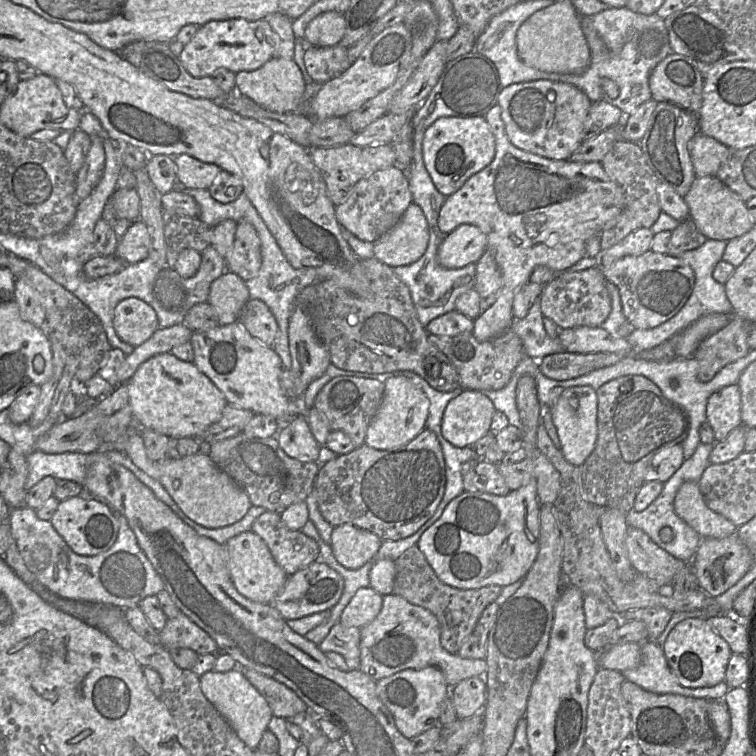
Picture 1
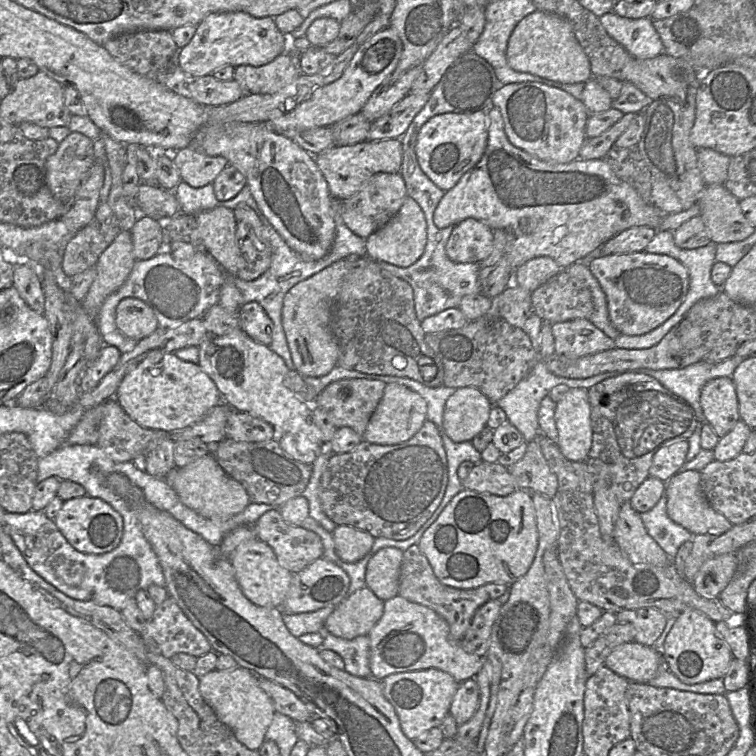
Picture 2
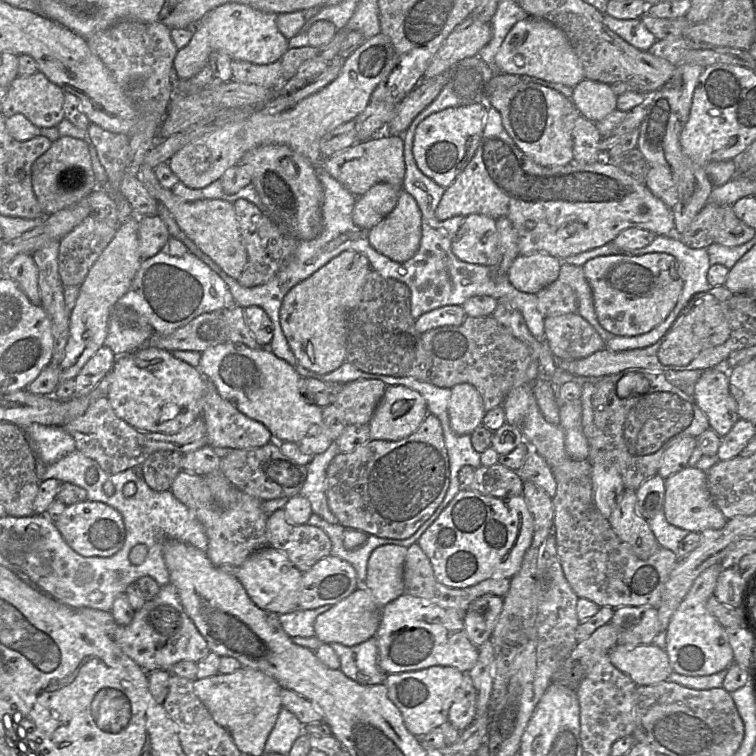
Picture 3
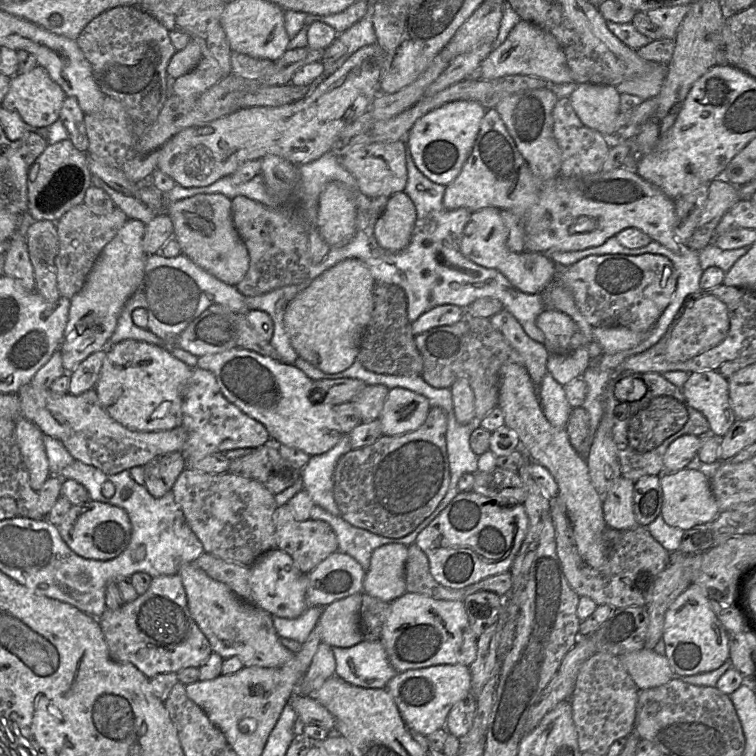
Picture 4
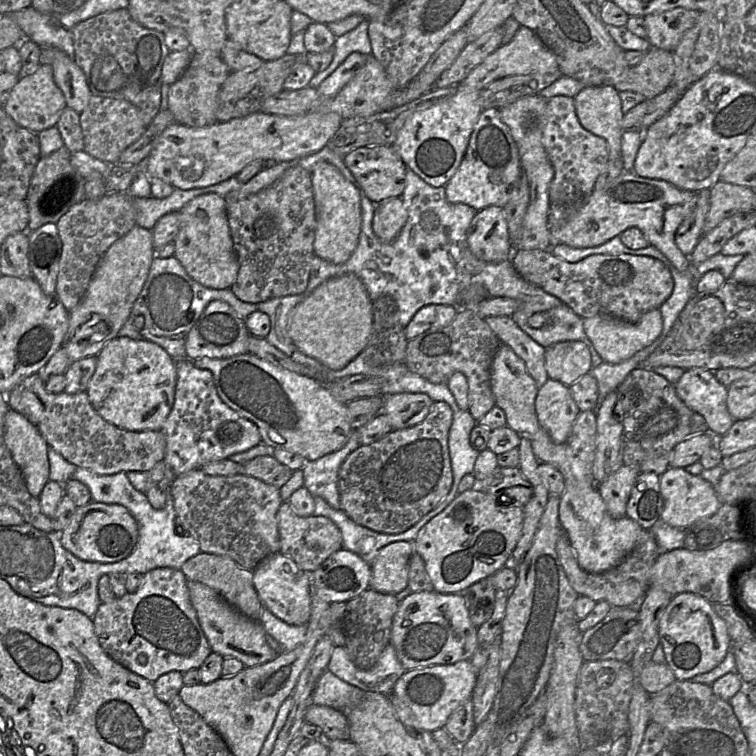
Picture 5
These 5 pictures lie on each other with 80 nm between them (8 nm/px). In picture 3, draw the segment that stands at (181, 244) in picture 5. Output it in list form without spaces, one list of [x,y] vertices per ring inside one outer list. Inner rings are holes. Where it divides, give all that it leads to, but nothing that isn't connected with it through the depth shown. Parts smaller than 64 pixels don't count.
[[[145,163],[140,166],[136,177],[158,203],[167,207],[186,236],[227,275],[238,280],[247,263],[247,252],[239,231],[233,203],[222,199],[185,201],[174,195],[170,189],[164,188],[157,179],[154,168]]]

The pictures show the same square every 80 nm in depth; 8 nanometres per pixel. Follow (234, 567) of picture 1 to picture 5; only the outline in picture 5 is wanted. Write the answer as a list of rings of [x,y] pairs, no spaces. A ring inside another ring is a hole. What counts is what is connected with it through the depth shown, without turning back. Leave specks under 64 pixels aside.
[[[278,552],[265,558],[253,570],[253,585],[264,608],[289,625],[307,624],[311,616],[310,574],[299,568],[295,561]]]

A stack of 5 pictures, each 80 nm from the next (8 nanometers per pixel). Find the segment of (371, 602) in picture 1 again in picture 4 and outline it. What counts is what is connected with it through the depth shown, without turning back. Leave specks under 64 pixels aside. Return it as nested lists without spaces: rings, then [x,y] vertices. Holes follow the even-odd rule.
[[[362,594],[336,600],[324,607],[315,626],[322,643],[350,648],[364,640],[360,625]]]

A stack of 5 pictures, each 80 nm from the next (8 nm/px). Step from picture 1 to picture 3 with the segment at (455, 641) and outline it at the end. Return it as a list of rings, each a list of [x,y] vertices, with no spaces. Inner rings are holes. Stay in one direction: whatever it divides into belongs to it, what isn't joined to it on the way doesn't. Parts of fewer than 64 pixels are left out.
[[[417,543],[412,544],[407,549],[404,563],[403,580],[405,591],[404,593],[418,598],[426,599],[445,609],[454,609],[460,615],[464,616],[469,605],[477,598],[483,595],[495,595],[499,597],[504,597],[510,587],[510,579],[505,577],[492,577],[467,588],[447,587],[442,583],[438,582],[438,580],[435,578],[429,558]]]

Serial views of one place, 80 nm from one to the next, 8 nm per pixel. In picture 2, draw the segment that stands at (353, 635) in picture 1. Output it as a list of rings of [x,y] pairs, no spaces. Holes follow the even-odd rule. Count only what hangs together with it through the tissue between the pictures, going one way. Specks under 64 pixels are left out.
[[[325,633],[322,645],[317,648],[332,650],[339,654],[344,661],[344,671],[361,678],[371,677],[370,669],[370,639],[368,635],[354,639],[344,639]]]

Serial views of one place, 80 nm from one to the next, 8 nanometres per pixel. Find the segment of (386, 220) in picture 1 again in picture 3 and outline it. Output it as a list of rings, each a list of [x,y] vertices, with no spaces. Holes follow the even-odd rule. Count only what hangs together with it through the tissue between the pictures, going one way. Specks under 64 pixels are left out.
[[[380,182],[358,196],[352,220],[360,229],[369,231],[380,223],[396,206],[403,187]]]

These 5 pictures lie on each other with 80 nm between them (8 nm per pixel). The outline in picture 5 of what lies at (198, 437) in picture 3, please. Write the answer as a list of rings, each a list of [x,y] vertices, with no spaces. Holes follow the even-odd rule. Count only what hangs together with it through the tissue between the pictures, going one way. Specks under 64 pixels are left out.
[[[38,374],[24,378],[6,393],[8,407],[25,416],[41,433],[48,446],[59,453],[66,461],[79,468],[90,470],[99,475],[118,472],[151,470],[164,459],[166,440],[162,431],[128,431],[105,421],[93,409],[86,392],[53,394],[45,390]]]

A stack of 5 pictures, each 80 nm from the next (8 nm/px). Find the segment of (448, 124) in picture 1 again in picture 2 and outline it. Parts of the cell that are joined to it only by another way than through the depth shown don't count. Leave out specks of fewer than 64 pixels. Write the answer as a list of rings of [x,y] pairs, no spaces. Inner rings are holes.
[[[486,111],[473,113],[443,113],[430,118],[420,129],[416,155],[423,172],[445,192],[453,188],[460,178],[482,157],[488,140]]]

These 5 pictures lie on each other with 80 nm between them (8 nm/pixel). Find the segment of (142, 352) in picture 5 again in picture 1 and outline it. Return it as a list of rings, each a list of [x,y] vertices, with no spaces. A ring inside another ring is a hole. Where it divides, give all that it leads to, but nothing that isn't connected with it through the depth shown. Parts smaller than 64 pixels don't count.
[[[161,353],[145,361],[127,382],[135,423],[169,438],[197,438],[217,422],[228,402],[224,394],[192,362]]]

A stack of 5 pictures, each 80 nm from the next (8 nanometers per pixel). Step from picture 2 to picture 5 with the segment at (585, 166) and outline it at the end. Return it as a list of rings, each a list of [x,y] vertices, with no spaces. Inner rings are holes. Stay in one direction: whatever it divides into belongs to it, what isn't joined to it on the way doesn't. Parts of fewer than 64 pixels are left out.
[[[483,109],[470,135],[463,160],[444,187],[446,199],[450,203],[466,204],[476,211],[488,206],[503,208],[518,187],[521,173],[518,148],[501,120],[500,110]],[[623,171],[610,184],[600,190],[593,190],[579,207],[552,206],[548,211],[548,230],[550,246],[566,244],[573,248],[600,246],[618,237],[629,228],[639,229],[647,238],[649,245],[659,250],[679,272],[689,270],[690,258],[683,255],[675,244],[675,233],[681,223],[689,216],[697,201],[697,192],[683,191],[673,185],[648,178],[642,178],[632,171]]]

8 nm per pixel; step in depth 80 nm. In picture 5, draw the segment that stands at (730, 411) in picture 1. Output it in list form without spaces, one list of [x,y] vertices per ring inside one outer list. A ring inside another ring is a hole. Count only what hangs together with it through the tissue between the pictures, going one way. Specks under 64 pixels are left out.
[[[692,368],[686,370],[677,383],[675,390],[683,403],[692,411],[702,415],[709,428],[709,433],[716,438],[725,435],[735,420],[727,408],[728,388],[722,385],[715,377],[714,372],[702,368]]]

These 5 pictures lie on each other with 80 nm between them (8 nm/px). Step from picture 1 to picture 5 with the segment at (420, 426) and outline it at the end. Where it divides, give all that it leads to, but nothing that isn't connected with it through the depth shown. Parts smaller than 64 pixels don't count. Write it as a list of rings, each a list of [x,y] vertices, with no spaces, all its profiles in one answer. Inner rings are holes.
[[[397,393],[382,395],[382,413],[391,424],[392,430],[414,426],[424,420],[433,400],[425,393]]]

